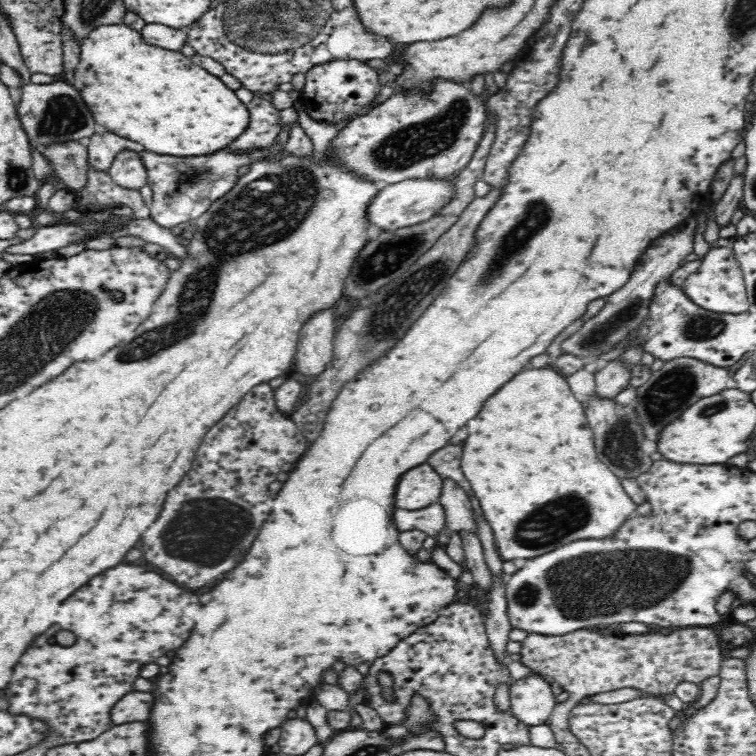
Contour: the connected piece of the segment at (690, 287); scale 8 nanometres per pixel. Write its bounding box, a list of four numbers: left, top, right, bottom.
[682,247,749,314]

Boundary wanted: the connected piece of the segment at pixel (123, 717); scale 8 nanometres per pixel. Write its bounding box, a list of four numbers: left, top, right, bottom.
[110,692,152,726]

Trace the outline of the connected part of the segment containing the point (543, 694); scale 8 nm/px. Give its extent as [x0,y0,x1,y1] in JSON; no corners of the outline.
[509,673,558,727]

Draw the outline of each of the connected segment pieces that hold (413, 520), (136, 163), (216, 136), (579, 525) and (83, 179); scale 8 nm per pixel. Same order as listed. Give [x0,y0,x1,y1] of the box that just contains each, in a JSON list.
[[394,501,446,540],[108,152,147,191],[73,24,248,156],[461,366,636,560],[42,141,88,194]]

